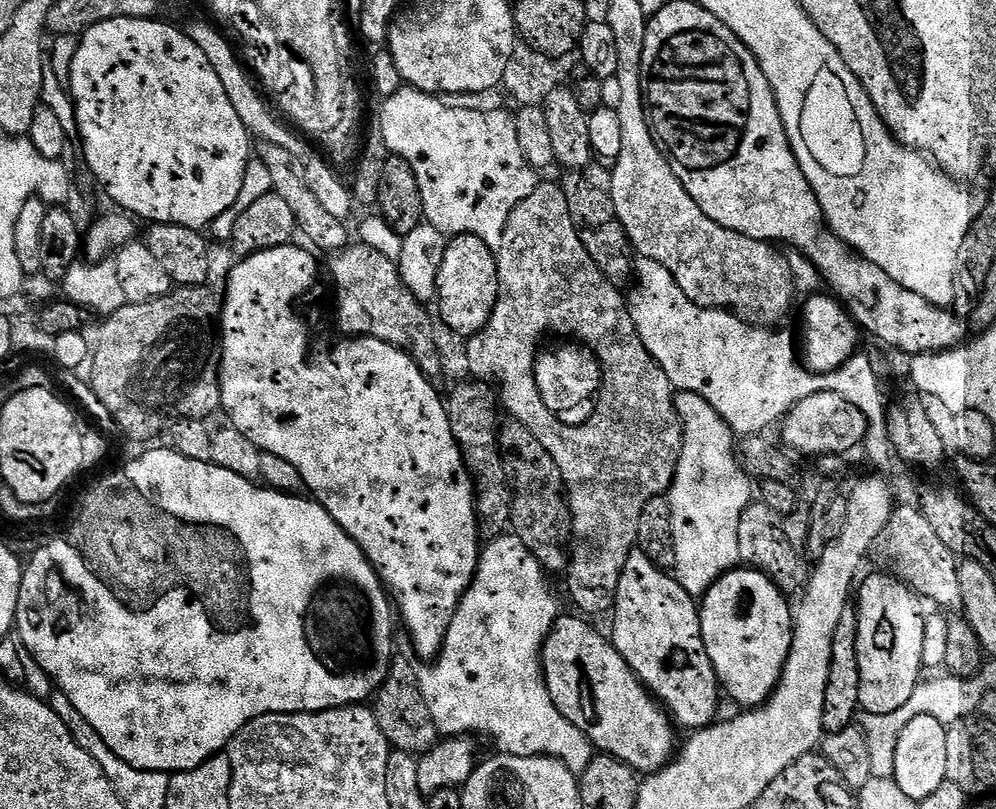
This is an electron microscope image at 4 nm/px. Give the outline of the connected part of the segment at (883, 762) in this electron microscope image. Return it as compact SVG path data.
M945 676L940 680L934 680L926 684L917 683L908 693L906 702L896 711L890 714L874 715L870 713L859 713L856 718L856 724L862 728L866 736L866 744L868 746L868 756L870 758L869 775L876 780L885 782L891 781L894 772L894 746L896 745L896 736L900 732L902 726L915 716L928 716L939 721L942 726L952 724L956 720L963 720L973 715L977 711L976 688L972 682L964 688L962 693L961 679Z

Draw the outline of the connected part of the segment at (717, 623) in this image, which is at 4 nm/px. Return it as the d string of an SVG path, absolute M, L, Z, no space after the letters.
M736 566L716 579L699 601L700 608L698 604L698 628L700 624L698 640L702 645L703 655L707 663L708 660L712 663L711 671L714 676L714 671L716 671L715 679L723 695L725 692L734 703L744 704L740 706L759 706L768 699L770 681L773 679L774 669L778 664L776 647L780 643L781 647L786 640L786 608L784 612L784 600L780 597L779 590L772 584L775 583L763 572L757 572L756 569L747 566Z

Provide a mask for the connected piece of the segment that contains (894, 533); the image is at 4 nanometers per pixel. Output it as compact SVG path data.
M898 510L893 511L878 536L869 544L867 563L872 563L877 573L893 576L906 585L917 597L925 596L936 604L960 604L960 587L953 569L944 565L946 559L940 543L932 538L932 531L919 518L904 521Z

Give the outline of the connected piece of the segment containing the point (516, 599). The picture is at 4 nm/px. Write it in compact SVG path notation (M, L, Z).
M511 534L487 541L479 549L476 571L444 632L444 644L418 679L424 709L441 737L489 736L496 743L495 751L506 756L560 758L564 756L563 752L575 746L576 728L553 706L541 684L540 649L558 615L556 600L544 585L544 577L546 574L539 562Z

